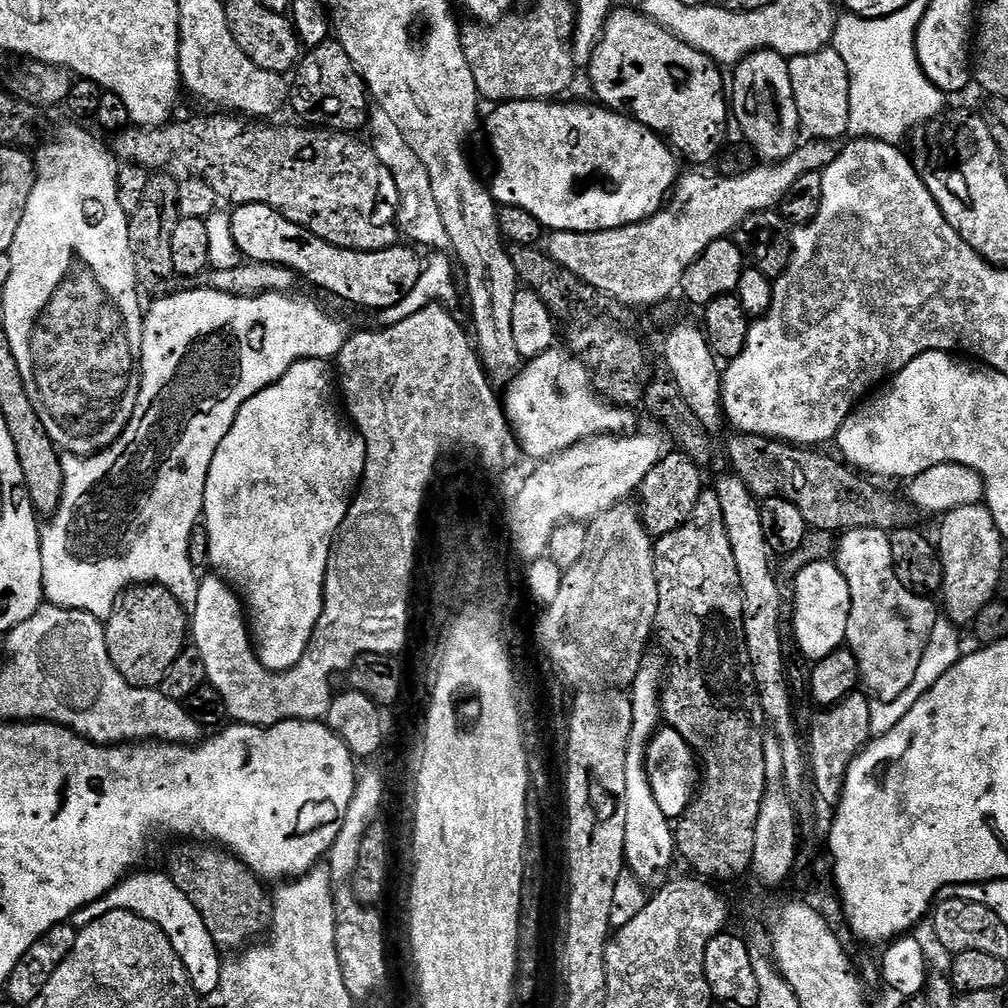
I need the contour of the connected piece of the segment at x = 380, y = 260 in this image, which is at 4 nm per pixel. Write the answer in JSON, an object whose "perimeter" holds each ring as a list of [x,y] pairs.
{"perimeter":[[[261,204],[233,207],[230,215],[234,242],[241,257],[258,264],[286,266],[294,270],[301,281],[309,280],[314,287],[348,304],[377,310],[393,308],[410,294],[415,283],[420,280],[422,260],[416,257],[415,247],[397,246],[381,252],[355,252],[349,248],[336,248],[310,230],[290,222],[270,206]]]}

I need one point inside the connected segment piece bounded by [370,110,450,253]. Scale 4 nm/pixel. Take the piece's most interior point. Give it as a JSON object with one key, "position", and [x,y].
{"position":[418,217]}

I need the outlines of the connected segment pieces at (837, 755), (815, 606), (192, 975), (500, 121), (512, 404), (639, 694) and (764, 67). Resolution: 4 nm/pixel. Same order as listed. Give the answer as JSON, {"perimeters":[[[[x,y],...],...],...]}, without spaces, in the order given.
{"perimeters":[[[[857,690],[828,706],[813,722],[812,737],[807,738],[806,744],[810,749],[810,784],[821,805],[835,806],[840,803],[846,786],[846,774],[854,758],[873,739],[870,726],[872,705],[873,701],[863,691]]],[[[814,562],[795,578],[796,609],[792,612],[792,628],[796,631],[796,644],[808,662],[826,658],[846,641],[846,626],[850,618],[850,586],[832,562]]],[[[136,870],[124,877],[115,888],[85,908],[78,909],[72,916],[71,923],[77,929],[90,926],[102,914],[114,910],[126,910],[154,922],[170,938],[170,946],[178,950],[178,958],[182,958],[186,974],[194,986],[194,990],[201,998],[215,997],[220,990],[220,970],[222,967],[222,952],[210,938],[210,930],[202,922],[202,914],[194,910],[194,902],[174,886],[171,876],[160,872],[144,872]]],[[[510,100],[501,103],[488,116],[488,136],[492,139],[492,152],[496,155],[496,177],[490,180],[490,191],[497,205],[518,206],[522,210],[530,210],[534,218],[545,230],[552,232],[601,232],[614,230],[622,226],[637,224],[649,220],[655,212],[659,212],[669,199],[670,193],[676,187],[678,171],[676,172],[675,151],[657,133],[651,132],[632,117],[623,112],[614,112],[611,108],[592,104],[560,104],[564,102],[549,102],[547,100]]],[[[554,346],[549,352],[527,361],[512,377],[502,396],[504,415],[511,431],[520,439],[524,452],[536,462],[551,460],[562,452],[575,448],[581,440],[609,434],[633,431],[636,416],[631,407],[608,403],[596,390],[592,374],[579,356],[573,356],[564,346]]],[[[652,658],[645,659],[644,664],[638,670],[636,681],[630,685],[630,695],[632,698],[632,709],[634,710],[634,726],[630,734],[630,746],[626,756],[626,850],[624,851],[624,863],[627,871],[631,872],[637,880],[648,884],[650,880],[656,880],[659,876],[669,875],[668,867],[672,864],[672,859],[677,859],[676,833],[673,821],[668,819],[666,814],[662,814],[662,806],[658,804],[658,798],[654,796],[652,783],[648,777],[649,765],[646,763],[646,749],[652,743],[658,729],[662,724],[662,711],[660,707],[660,694],[662,691],[662,672],[660,676],[660,664]]],[[[751,52],[735,65],[730,116],[736,120],[752,147],[764,162],[784,160],[802,140],[798,106],[794,102],[794,86],[790,86],[788,60],[777,52]]]]}

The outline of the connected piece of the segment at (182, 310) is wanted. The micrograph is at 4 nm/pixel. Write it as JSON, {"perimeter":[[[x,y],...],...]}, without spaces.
{"perimeter":[[[176,292],[173,296],[164,296],[152,305],[147,305],[144,314],[144,358],[140,377],[140,393],[138,406],[134,406],[134,414],[122,430],[122,434],[108,448],[95,452],[93,456],[63,457],[64,485],[62,486],[62,502],[55,516],[43,525],[40,533],[40,549],[42,550],[42,582],[44,583],[44,600],[56,604],[60,608],[73,608],[89,612],[101,618],[112,615],[121,596],[129,588],[137,584],[161,584],[185,609],[191,610],[198,602],[198,590],[201,577],[192,569],[192,560],[188,557],[188,547],[192,544],[192,531],[198,528],[204,514],[204,495],[206,494],[206,478],[210,474],[210,462],[214,462],[214,454],[226,438],[230,426],[234,426],[234,418],[238,418],[238,410],[250,398],[254,398],[263,388],[269,388],[275,380],[280,380],[294,366],[297,360],[331,361],[340,351],[346,339],[346,331],[332,316],[327,316],[312,300],[295,300],[297,297],[282,292],[267,292],[261,296],[235,296],[225,292]]]}

